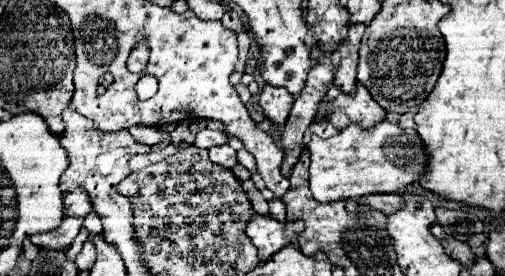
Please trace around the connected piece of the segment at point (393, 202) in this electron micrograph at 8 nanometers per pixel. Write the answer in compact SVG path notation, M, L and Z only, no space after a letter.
M368 195L368 197L360 197L358 203L368 205L372 209L378 209L378 211L382 211L386 215L396 213L404 205L402 199L400 199L400 195Z

